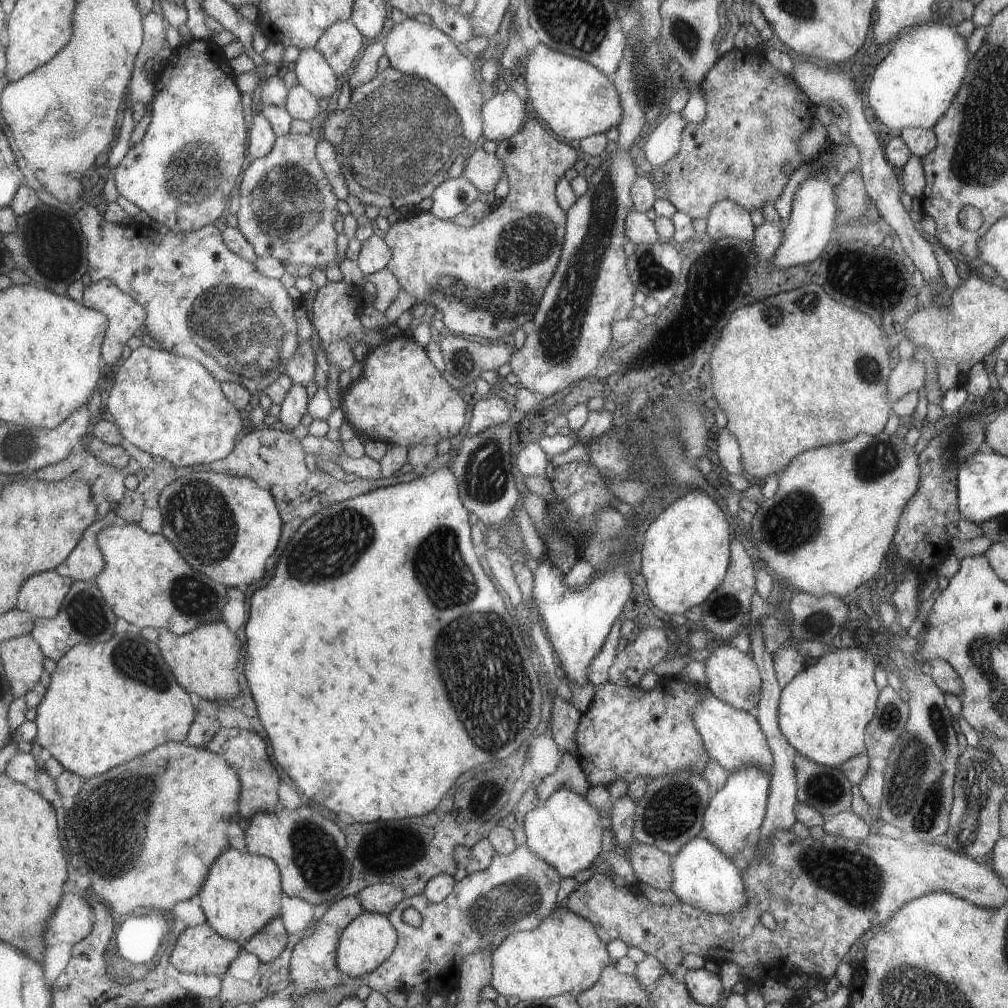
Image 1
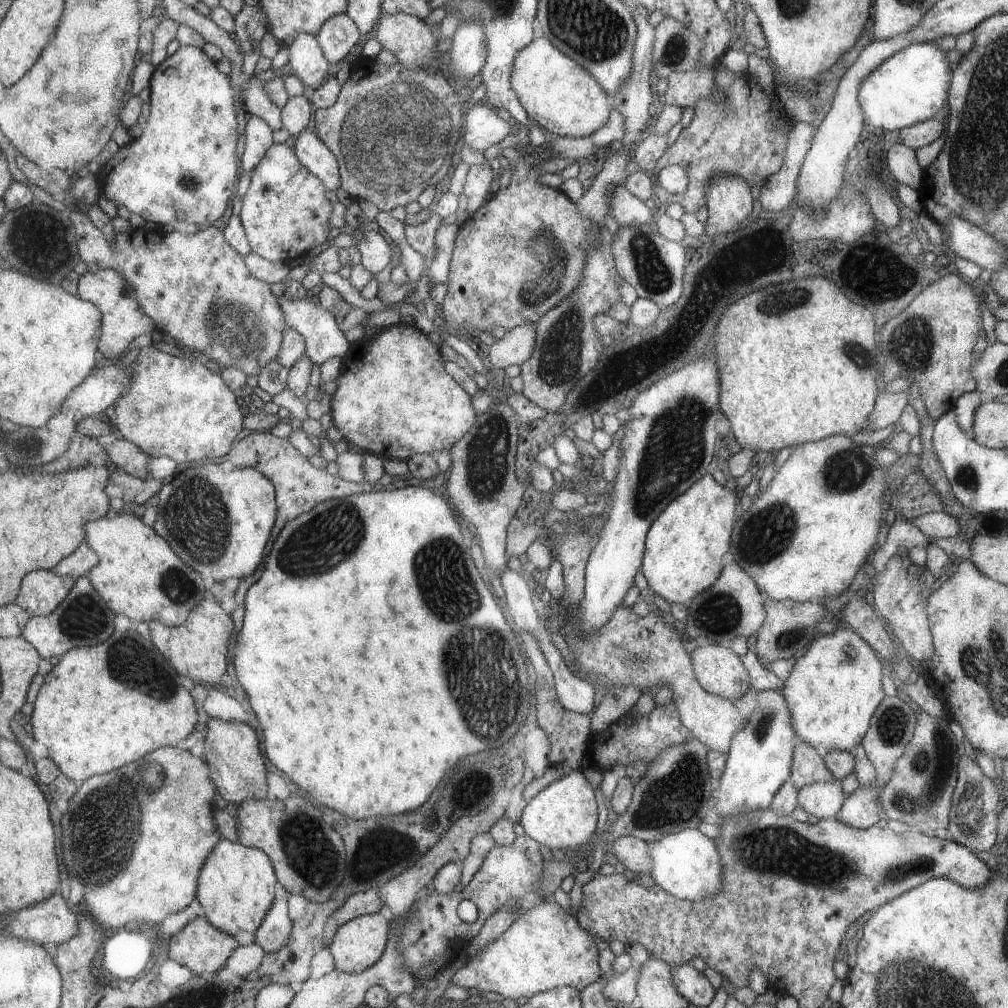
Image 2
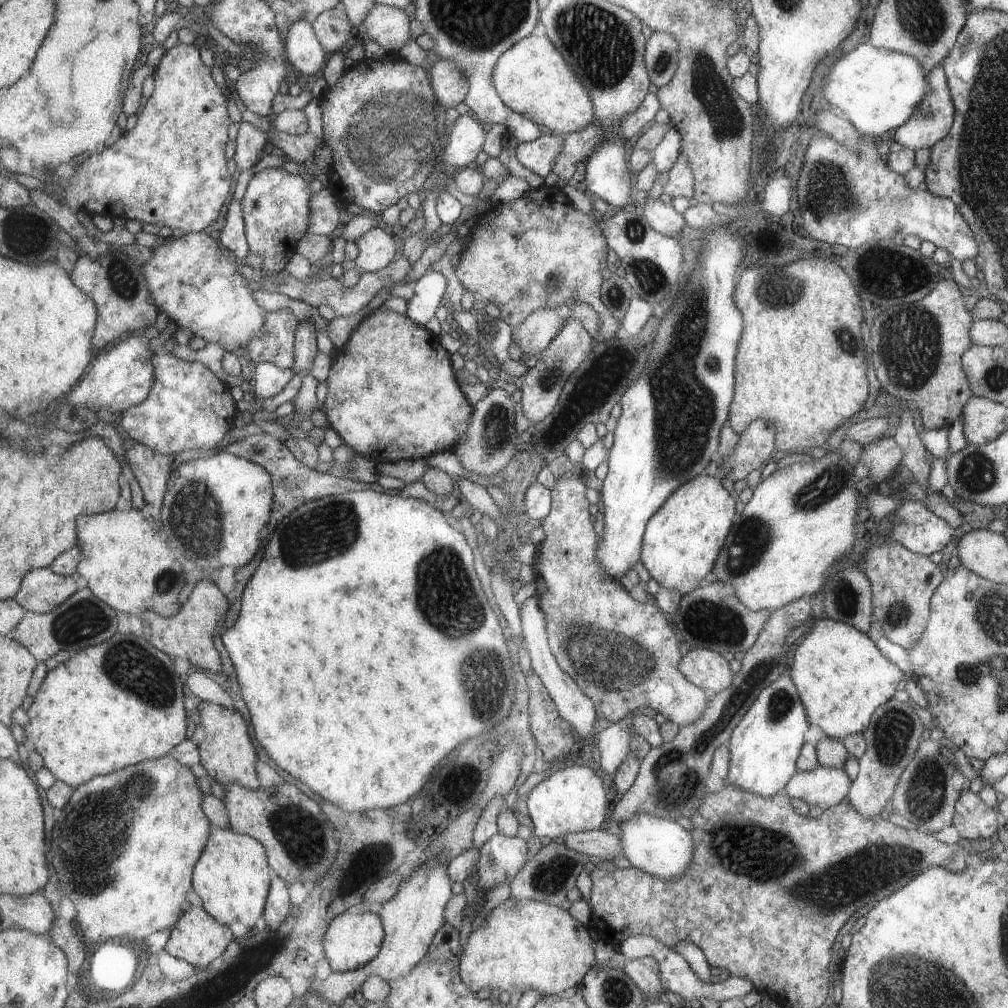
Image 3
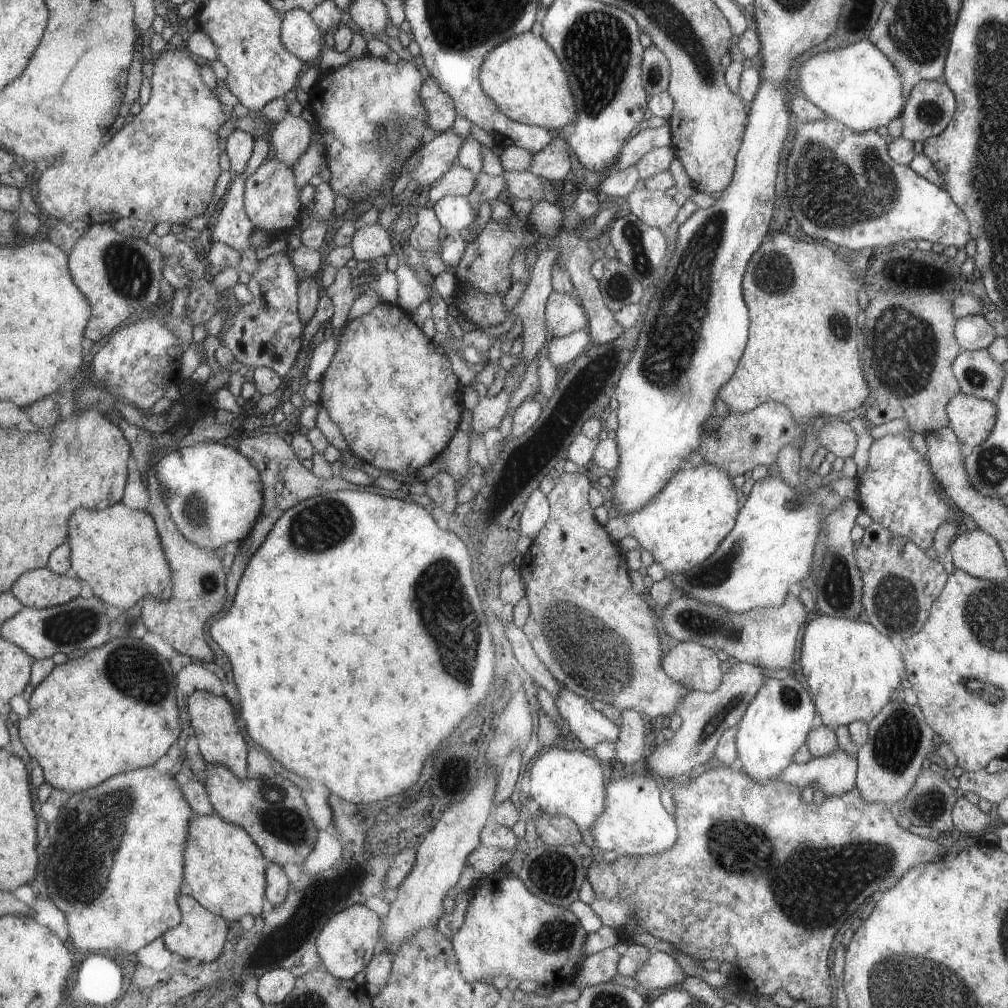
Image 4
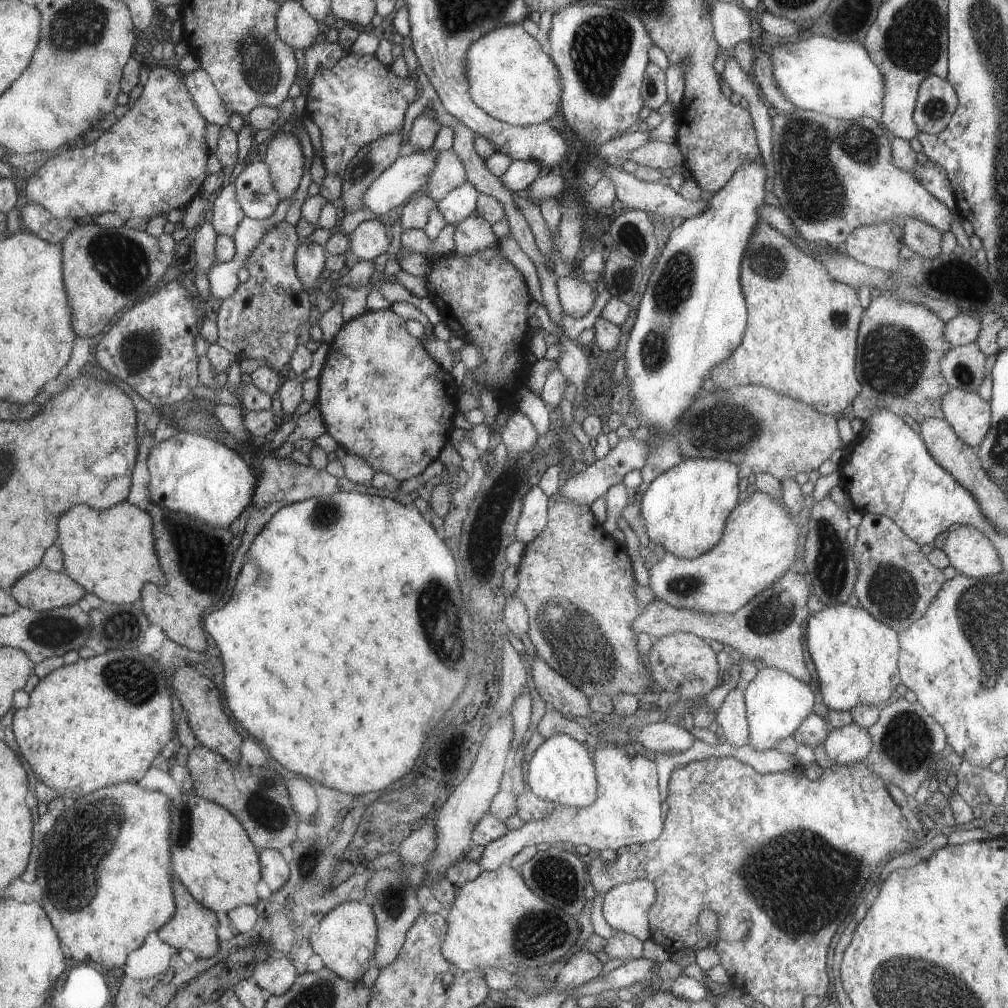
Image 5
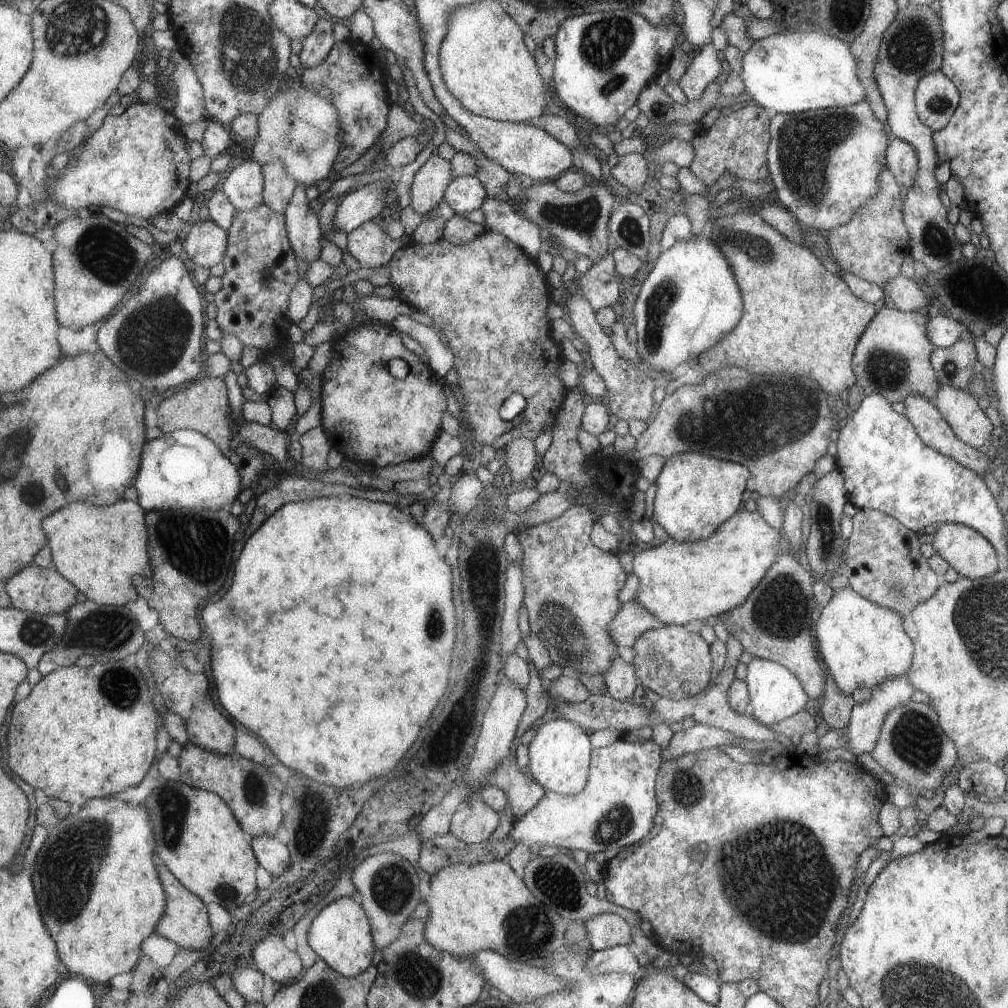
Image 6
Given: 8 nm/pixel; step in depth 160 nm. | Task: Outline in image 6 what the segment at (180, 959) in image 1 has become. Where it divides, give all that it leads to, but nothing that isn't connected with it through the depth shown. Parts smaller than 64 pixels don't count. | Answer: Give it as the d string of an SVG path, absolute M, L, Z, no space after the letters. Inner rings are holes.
M157 863L156 869L159 873L160 883L164 887L167 902L164 906L164 914L161 915L159 922L156 924L154 933L158 937L166 938L184 949L199 950L205 948L212 942L213 935L212 927L208 921L207 905L198 896L190 893L173 876L173 873L169 872L165 865Z

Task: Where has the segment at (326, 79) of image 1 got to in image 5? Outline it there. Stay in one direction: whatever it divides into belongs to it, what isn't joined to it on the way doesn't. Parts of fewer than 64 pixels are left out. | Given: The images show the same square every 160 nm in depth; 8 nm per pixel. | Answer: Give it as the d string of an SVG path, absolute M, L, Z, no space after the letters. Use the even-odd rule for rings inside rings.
M285 1L279 4L276 14L276 33L291 48L306 50L318 38L317 22L299 1Z

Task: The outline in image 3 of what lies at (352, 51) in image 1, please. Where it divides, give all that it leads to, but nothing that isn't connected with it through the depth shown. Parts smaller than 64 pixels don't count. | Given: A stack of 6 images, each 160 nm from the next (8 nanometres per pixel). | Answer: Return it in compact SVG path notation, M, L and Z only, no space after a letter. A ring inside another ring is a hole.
M339 5L323 11L311 26L323 50L330 54L346 48L353 42L351 35L353 26Z

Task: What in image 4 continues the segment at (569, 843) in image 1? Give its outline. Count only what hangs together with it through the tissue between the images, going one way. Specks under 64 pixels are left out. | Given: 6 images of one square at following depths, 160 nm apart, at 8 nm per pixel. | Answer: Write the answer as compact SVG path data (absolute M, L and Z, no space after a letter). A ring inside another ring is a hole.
M558 747L541 749L535 756L532 767L526 771L529 777L528 798L534 800L536 810L555 817L570 818L581 834L582 842L594 850L592 824L603 811L606 790L603 770L593 754L581 754L581 750L565 750Z

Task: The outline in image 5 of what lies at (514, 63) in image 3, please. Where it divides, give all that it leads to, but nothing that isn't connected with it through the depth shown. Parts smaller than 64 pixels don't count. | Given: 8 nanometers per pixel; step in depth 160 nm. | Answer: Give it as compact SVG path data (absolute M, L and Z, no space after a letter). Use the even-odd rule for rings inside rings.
M520 24L503 25L480 36L468 46L467 61L468 93L489 116L522 127L545 123L557 112L562 87L559 71Z

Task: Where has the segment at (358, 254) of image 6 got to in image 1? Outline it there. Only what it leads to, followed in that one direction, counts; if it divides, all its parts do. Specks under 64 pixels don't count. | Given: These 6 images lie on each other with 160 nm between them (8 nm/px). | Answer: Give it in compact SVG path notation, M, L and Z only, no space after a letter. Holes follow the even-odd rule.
M373 233L360 242L356 264L359 270L367 276L386 267L391 258L392 249L388 247L388 243L383 242L379 236Z

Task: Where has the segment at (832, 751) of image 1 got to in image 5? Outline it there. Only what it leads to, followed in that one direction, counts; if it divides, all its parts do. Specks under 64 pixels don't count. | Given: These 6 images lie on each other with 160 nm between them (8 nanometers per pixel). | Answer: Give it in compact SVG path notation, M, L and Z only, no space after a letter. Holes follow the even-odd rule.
M853 601L811 613L805 628L805 644L817 672L821 700L827 709L850 712L856 704L881 708L896 696L896 687L901 685L897 664L899 634Z

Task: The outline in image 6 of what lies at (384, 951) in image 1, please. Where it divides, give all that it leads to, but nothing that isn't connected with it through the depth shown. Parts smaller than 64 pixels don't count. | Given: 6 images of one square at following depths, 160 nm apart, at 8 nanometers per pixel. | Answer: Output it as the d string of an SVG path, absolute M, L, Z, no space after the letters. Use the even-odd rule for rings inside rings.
M341 897L324 906L308 928L308 943L313 952L316 952L329 968L344 977L360 975L369 967L373 958L374 942L367 913L351 897Z

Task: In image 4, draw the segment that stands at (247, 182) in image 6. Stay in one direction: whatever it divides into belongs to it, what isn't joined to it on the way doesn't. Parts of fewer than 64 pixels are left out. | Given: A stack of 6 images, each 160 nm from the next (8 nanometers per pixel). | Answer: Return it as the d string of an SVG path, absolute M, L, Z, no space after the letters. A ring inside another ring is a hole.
M276 159L262 162L257 170L244 180L244 209L252 225L269 232L271 238L279 232L291 230L299 221L299 198L297 198L296 180L293 180L292 168Z

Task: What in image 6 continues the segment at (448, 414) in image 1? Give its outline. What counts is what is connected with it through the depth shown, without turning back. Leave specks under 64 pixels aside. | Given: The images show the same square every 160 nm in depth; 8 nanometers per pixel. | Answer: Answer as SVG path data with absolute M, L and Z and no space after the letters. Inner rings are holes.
M375 320L358 325L350 324L332 339L329 360L320 373L320 426L323 427L330 446L345 459L373 467L389 467L427 454L431 442L438 438L439 424L442 423L445 412L445 394L441 386L443 382L437 382L441 378L431 374L429 368L401 344L399 334L391 330L391 327L393 326ZM390 358L401 358L411 366L405 378L399 380L387 374L387 360Z

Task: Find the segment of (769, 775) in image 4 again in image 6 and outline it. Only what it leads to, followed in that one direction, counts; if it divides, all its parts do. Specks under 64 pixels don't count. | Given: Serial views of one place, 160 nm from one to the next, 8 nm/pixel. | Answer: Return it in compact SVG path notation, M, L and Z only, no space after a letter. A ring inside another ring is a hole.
M752 657L749 661L744 678L748 690L748 713L760 724L770 727L795 715L805 706L807 696L804 687L794 673L789 672L785 665L767 659Z

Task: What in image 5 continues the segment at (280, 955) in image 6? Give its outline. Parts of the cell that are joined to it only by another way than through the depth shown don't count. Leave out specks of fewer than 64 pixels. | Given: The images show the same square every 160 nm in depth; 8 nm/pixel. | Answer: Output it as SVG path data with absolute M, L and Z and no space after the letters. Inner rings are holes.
M270 954L263 961L258 960L254 966L251 980L271 995L280 995L296 982L296 968L285 957Z

